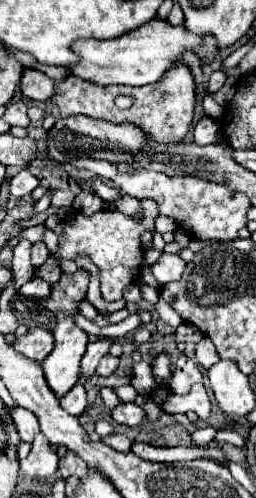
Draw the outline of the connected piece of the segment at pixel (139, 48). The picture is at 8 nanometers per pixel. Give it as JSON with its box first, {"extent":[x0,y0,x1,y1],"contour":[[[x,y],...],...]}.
{"extent":[68,19,218,87],"contour":[[[152,19],[146,25],[116,37],[116,39],[86,39],[86,41],[74,41],[72,51],[78,55],[78,61],[68,65],[68,73],[76,75],[88,83],[106,87],[106,85],[148,85],[156,83],[176,61],[182,61],[184,51],[194,51],[200,55],[202,63],[210,63],[218,51],[216,41],[208,37],[192,35],[186,27],[170,25],[162,19]]]}

